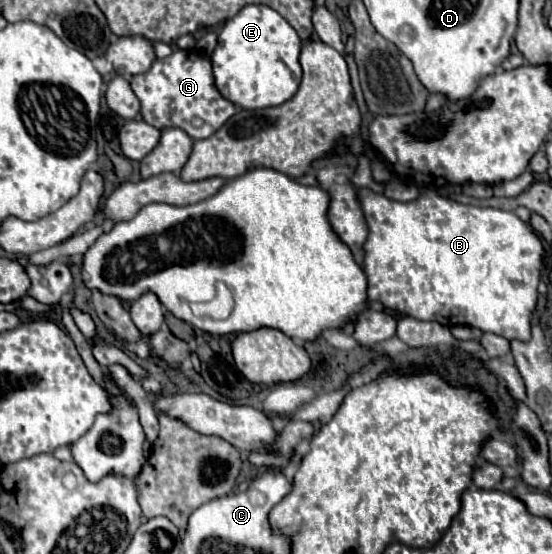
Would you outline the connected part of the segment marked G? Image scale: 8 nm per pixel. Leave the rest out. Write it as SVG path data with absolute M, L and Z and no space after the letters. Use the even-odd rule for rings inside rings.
M173 47L169 57L155 61L147 73L133 75L129 85L141 103L141 115L145 123L157 129L183 129L193 141L211 137L225 125L229 117L235 115L235 105L217 91L213 79L213 63L201 49ZM195 119L201 119L199 127L195 127Z

